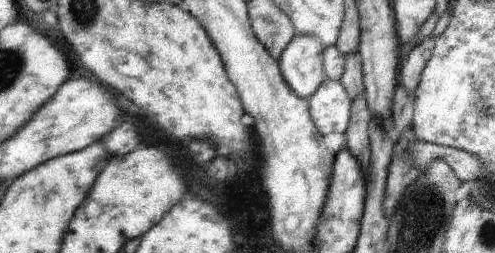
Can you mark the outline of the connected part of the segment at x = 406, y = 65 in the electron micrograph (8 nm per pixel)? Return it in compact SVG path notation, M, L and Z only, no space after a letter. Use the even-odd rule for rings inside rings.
M434 35L428 36L416 45L402 60L399 70L399 84L404 85L408 93L415 93L420 81L422 70L432 55L435 39Z

